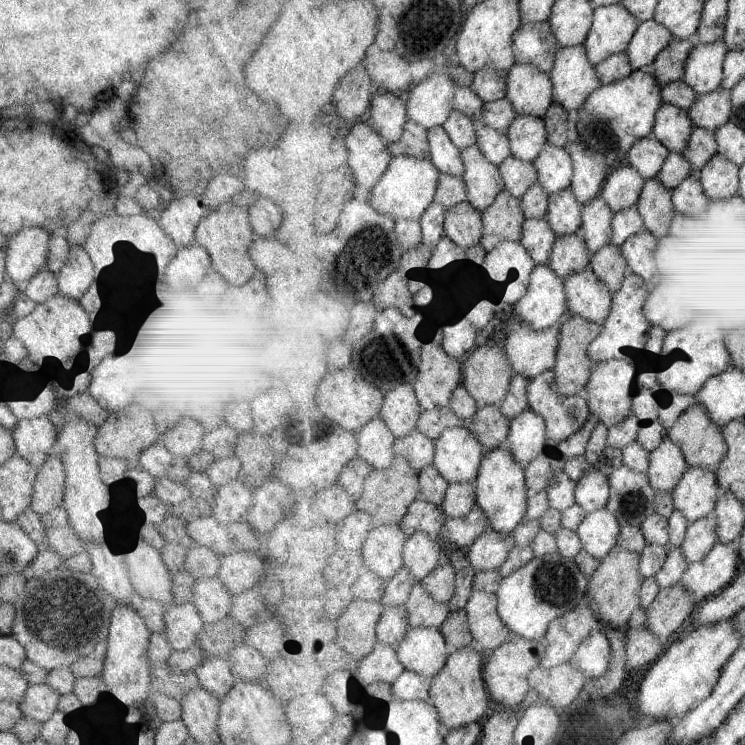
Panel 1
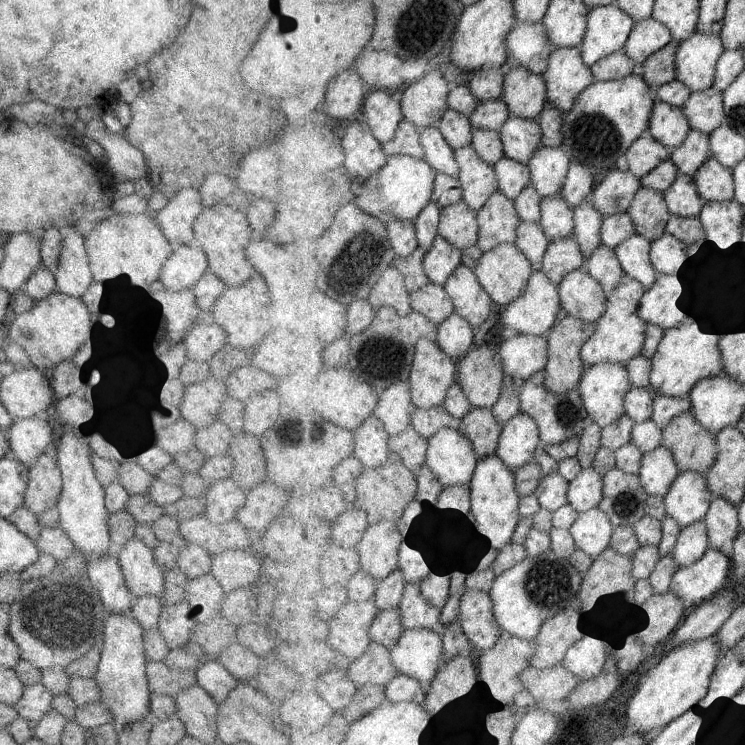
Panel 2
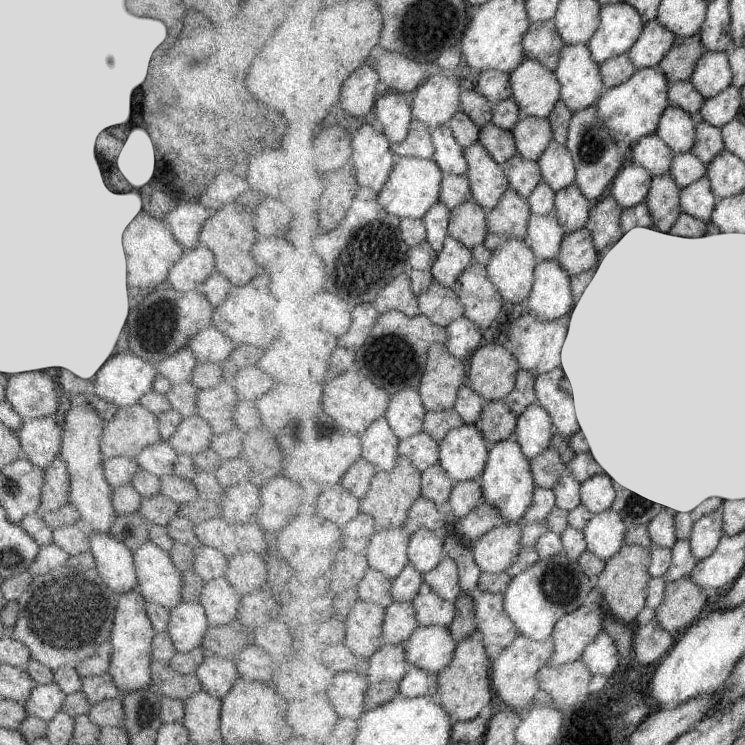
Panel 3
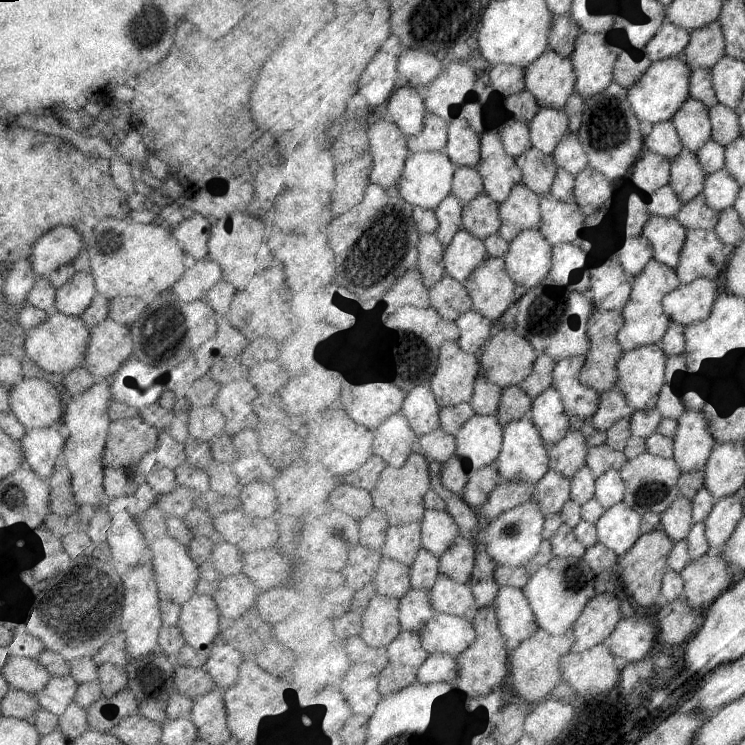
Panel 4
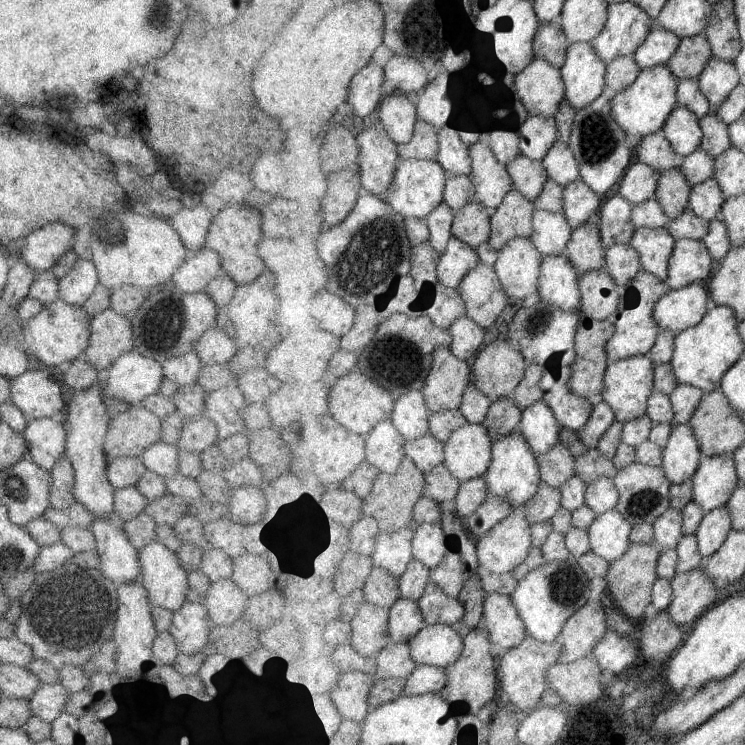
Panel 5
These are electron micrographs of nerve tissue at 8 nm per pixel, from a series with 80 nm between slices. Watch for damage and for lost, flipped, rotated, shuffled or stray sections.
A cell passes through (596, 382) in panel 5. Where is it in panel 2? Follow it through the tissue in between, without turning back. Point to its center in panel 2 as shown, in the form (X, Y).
(566, 369)

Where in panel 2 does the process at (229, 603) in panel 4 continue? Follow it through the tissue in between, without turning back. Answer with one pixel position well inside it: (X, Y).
(204, 596)

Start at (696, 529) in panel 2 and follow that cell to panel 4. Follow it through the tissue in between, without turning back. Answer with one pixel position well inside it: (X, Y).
(728, 513)

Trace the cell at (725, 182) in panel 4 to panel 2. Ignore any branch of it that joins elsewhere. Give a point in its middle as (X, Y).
(684, 198)

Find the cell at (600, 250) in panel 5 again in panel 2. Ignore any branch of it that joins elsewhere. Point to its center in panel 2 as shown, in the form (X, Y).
(564, 256)

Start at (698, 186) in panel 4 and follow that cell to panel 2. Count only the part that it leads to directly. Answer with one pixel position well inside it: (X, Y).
(651, 211)

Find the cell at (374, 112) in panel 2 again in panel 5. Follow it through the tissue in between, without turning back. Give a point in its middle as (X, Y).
(399, 113)

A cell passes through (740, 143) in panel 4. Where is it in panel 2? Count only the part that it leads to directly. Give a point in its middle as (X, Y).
(717, 183)

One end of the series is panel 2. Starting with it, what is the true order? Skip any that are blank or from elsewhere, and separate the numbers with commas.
2, 1, 3, 5, 4

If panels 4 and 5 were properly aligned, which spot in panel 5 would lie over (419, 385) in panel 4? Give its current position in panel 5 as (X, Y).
(414, 393)

